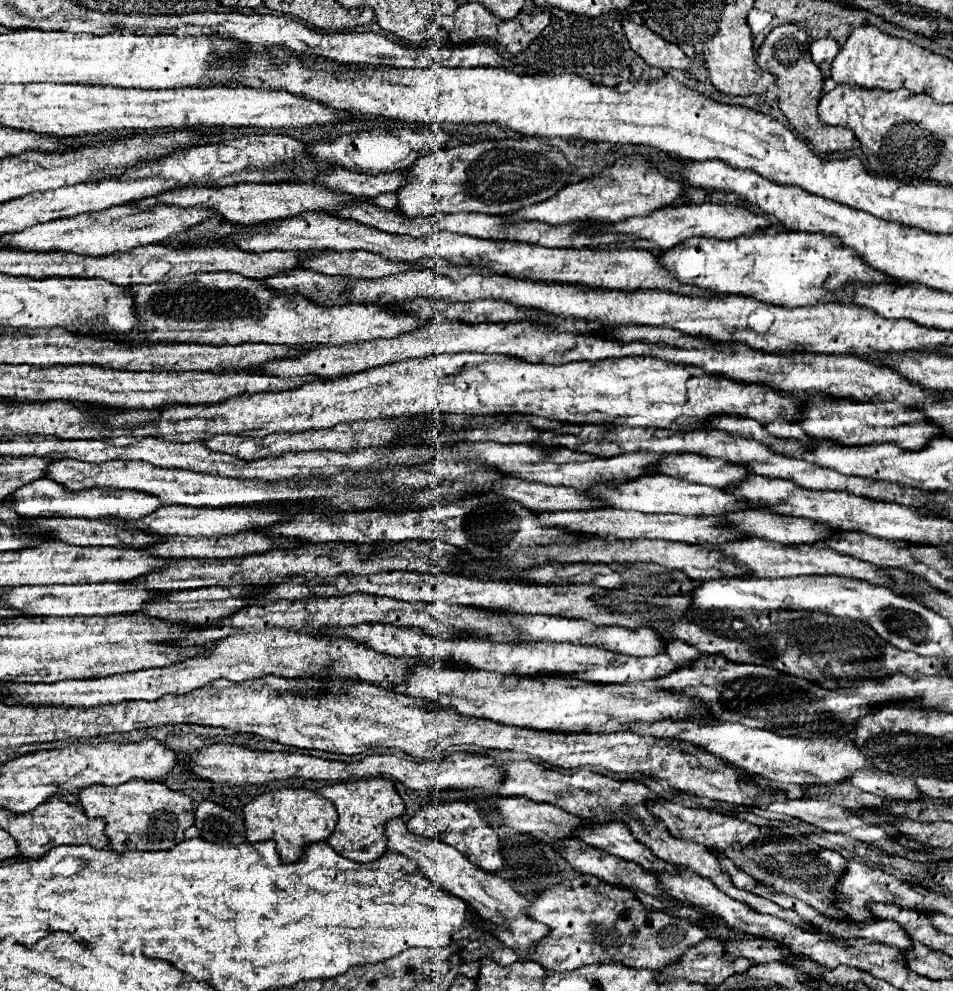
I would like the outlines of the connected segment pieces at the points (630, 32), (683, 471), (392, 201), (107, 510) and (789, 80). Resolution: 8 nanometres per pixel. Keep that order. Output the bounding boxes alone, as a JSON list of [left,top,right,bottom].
[[622,20,694,70],[658,452,748,488],[370,192,398,208],[6,478,162,520],[758,24,856,154]]

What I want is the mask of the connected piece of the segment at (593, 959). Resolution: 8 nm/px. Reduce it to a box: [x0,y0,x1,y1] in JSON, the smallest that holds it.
[530,876,708,972]

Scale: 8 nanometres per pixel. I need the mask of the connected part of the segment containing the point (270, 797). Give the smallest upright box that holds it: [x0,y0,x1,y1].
[244,788,338,862]

